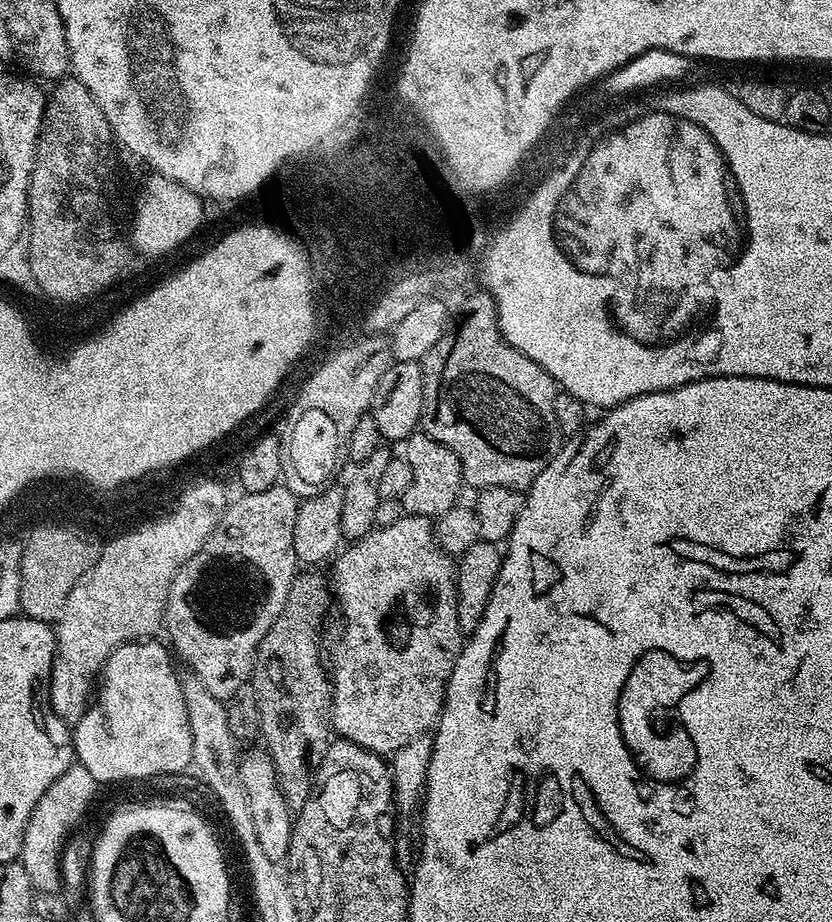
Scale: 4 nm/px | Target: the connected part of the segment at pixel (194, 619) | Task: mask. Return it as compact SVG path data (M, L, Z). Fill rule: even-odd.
M286 486L277 492L263 491L257 497L242 500L224 520L223 527L176 571L168 591L168 604L164 608L163 627L168 628L171 651L184 659L195 679L214 698L227 702L238 686L249 683L256 664L256 651L266 638L270 626L282 614L298 575L298 561L294 550L294 522L298 498Z

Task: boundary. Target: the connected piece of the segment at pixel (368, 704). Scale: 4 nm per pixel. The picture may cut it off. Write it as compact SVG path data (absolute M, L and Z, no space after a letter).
M402 515L398 518L398 522L385 528L377 527L361 540L349 543L347 546L348 549L345 547L335 557L336 565L333 566L332 572L330 571L330 587L334 593L334 600L338 608L340 604L340 612L344 615L344 633L341 634L340 641L336 644L336 653L333 654L332 660L330 656L332 682L330 728L339 739L349 740L377 754L391 754L402 746L406 746L406 742L425 735L439 721L440 711L444 709L444 695L448 689L448 679L458 662L462 647L462 633L458 626L458 606L456 605L457 565L453 557L449 556L436 541L436 529L433 521L427 516Z

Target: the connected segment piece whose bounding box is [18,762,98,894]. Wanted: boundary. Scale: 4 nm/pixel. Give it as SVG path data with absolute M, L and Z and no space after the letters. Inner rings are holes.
M73 762L62 774L62 778L54 778L50 790L46 790L46 794L38 798L38 806L34 806L26 822L18 857L18 862L24 867L26 874L30 874L30 882L37 893L56 894L61 891L60 861L69 843L68 835L71 834L72 827L87 814L88 807L96 796L96 788L98 789L98 781L94 774L90 774L86 766Z

